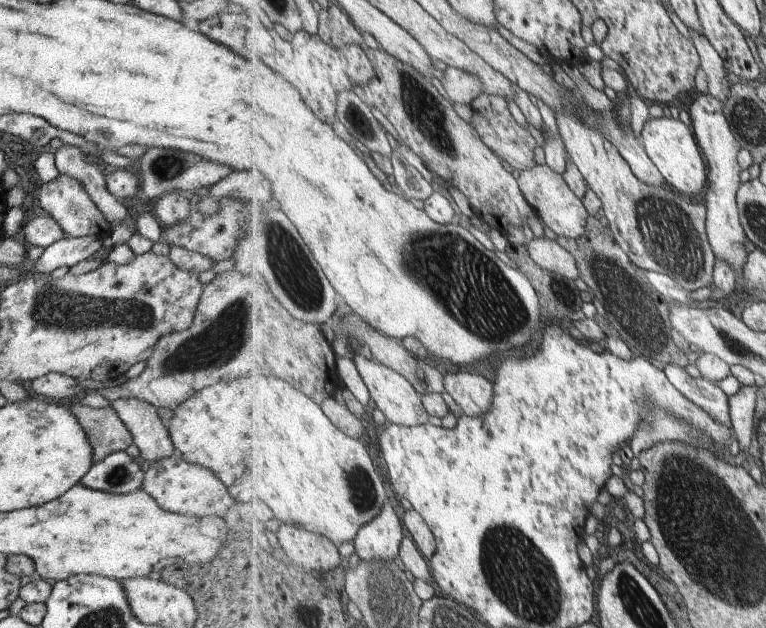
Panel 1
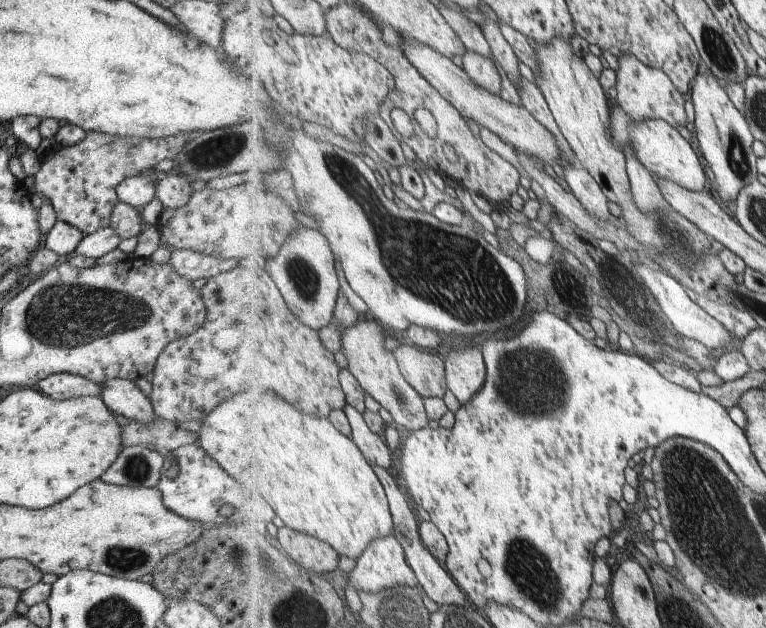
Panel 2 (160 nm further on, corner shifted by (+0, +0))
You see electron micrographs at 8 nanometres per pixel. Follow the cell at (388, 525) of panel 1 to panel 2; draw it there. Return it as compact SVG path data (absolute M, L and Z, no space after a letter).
M390 535L389 537L374 540L368 545L364 554L357 559L349 578L351 578L352 588L359 594L362 592L380 593L385 590L398 591L402 586L411 586L420 590L417 575L413 567L407 562L407 558L405 558L403 545L395 536Z

